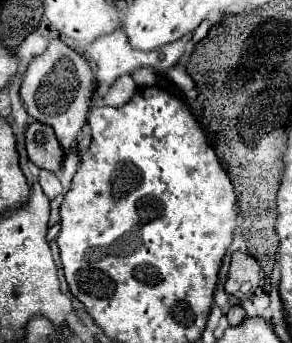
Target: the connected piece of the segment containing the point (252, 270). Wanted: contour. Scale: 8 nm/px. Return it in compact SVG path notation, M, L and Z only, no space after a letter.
M233 252L229 276L227 276L227 282L225 282L225 292L241 298L239 286L243 282L251 282L253 286L257 286L259 280L261 280L261 268L259 268L257 260L247 252Z

